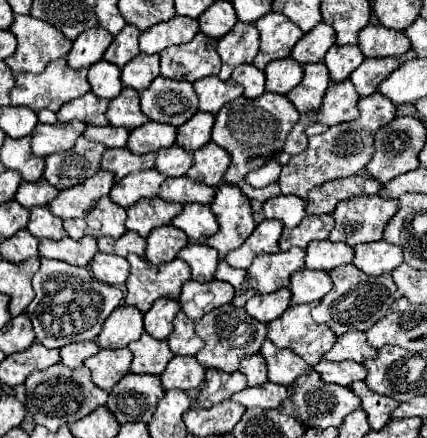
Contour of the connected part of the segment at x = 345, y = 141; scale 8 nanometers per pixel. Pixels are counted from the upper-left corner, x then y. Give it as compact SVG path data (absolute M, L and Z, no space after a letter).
M374 92L374 96L364 96L358 100L358 110L360 110L360 116L356 120L332 126L318 136L310 136L308 148L302 154L292 156L290 162L282 166L282 174L278 178L282 194L294 194L306 200L308 192L314 186L320 186L336 178L354 176L358 170L366 166L366 162L374 154L372 134L396 116L396 106L392 104L390 98L382 96L382 92Z

